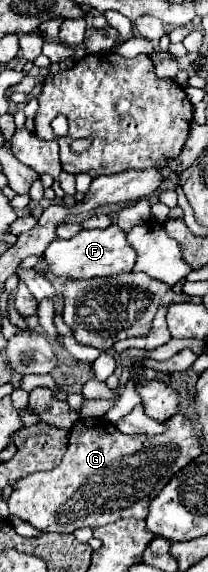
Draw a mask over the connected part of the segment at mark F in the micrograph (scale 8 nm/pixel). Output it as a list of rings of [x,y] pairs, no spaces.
[[[115,223],[107,229],[83,229],[75,237],[55,239],[47,247],[47,267],[55,277],[63,279],[91,279],[127,273],[133,269],[135,257],[137,255],[125,237],[125,231],[121,231]]]

